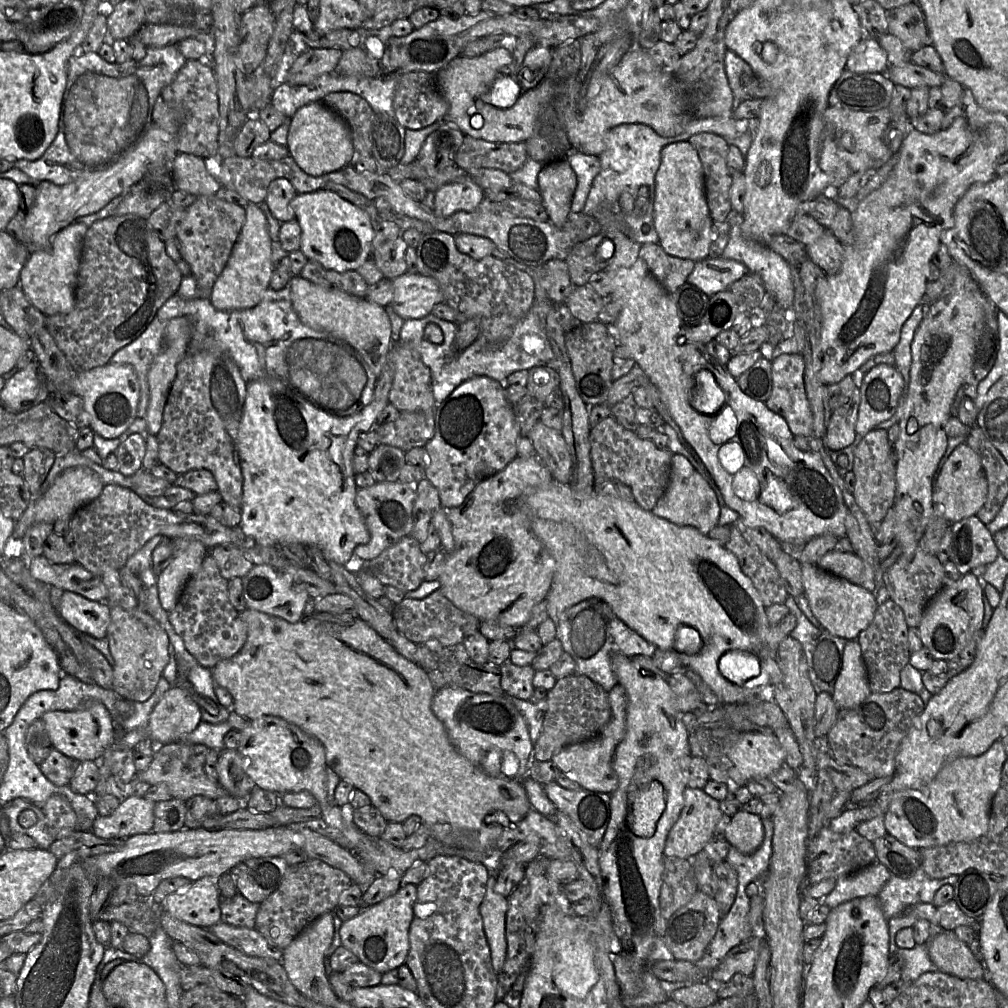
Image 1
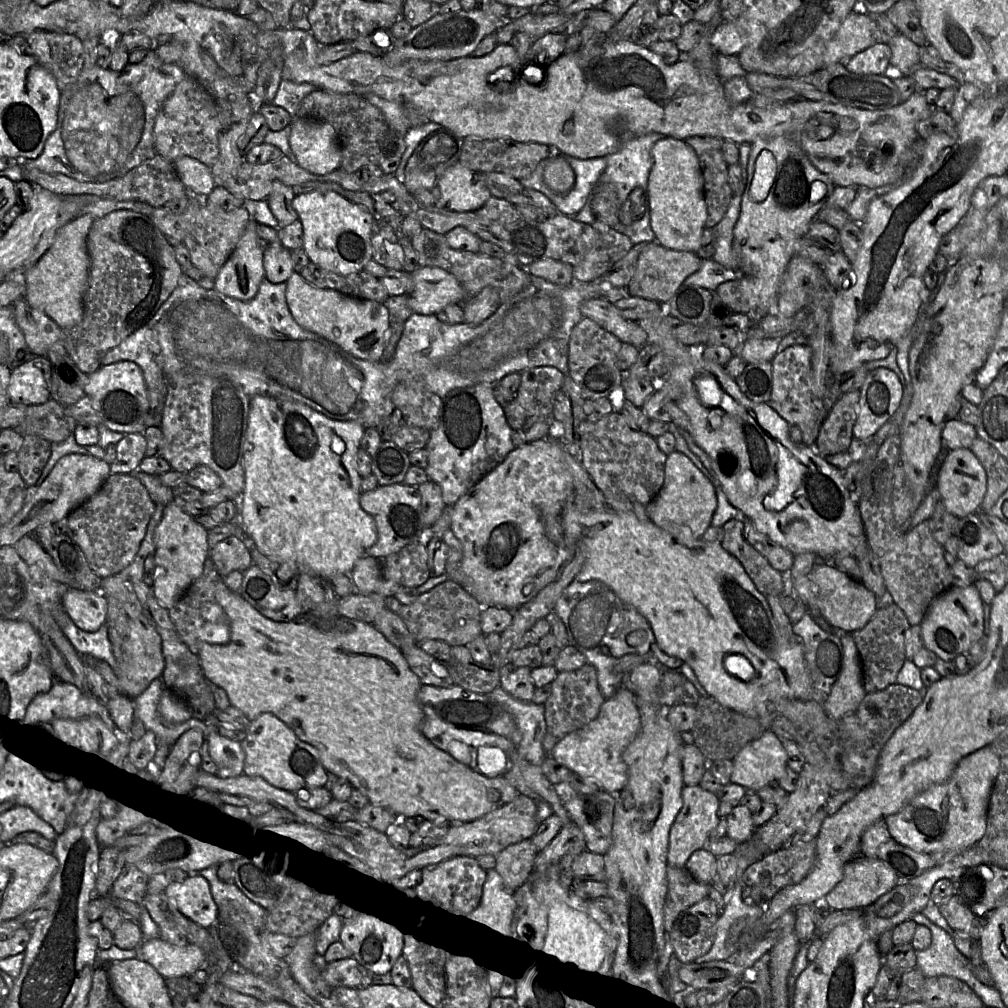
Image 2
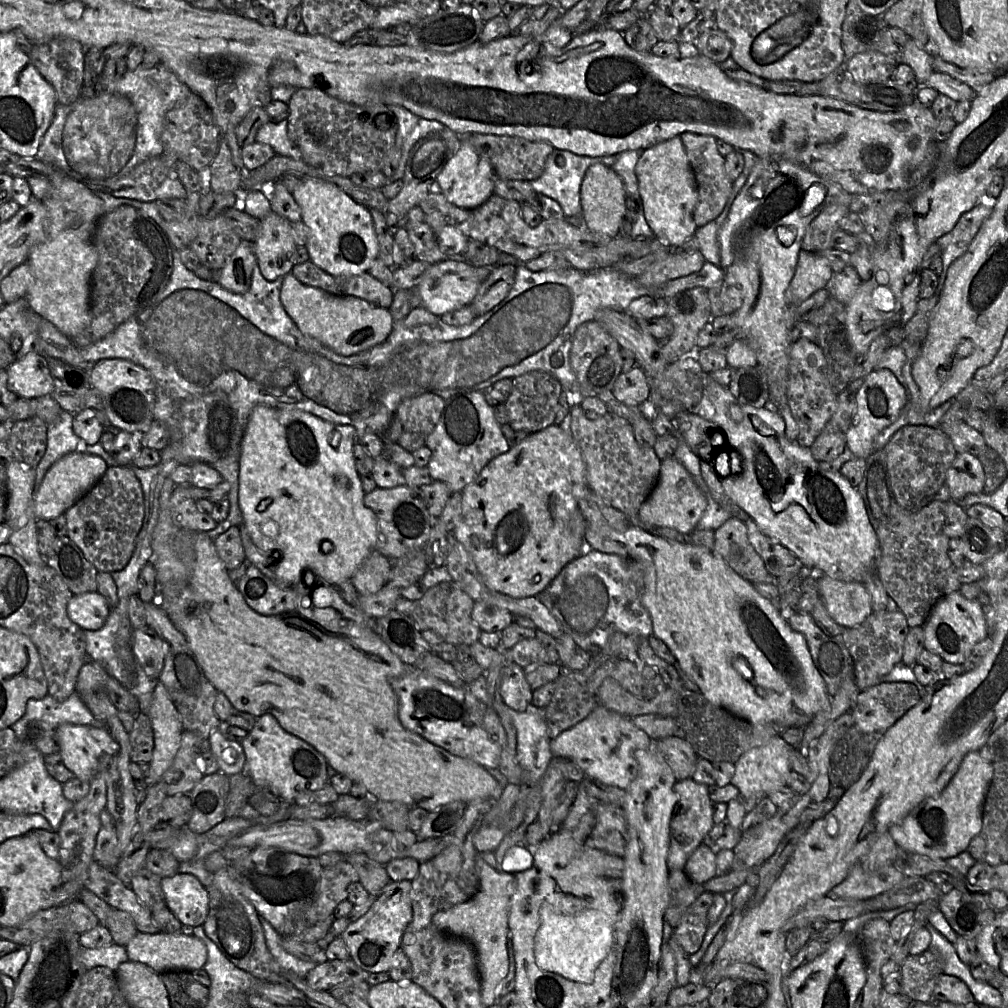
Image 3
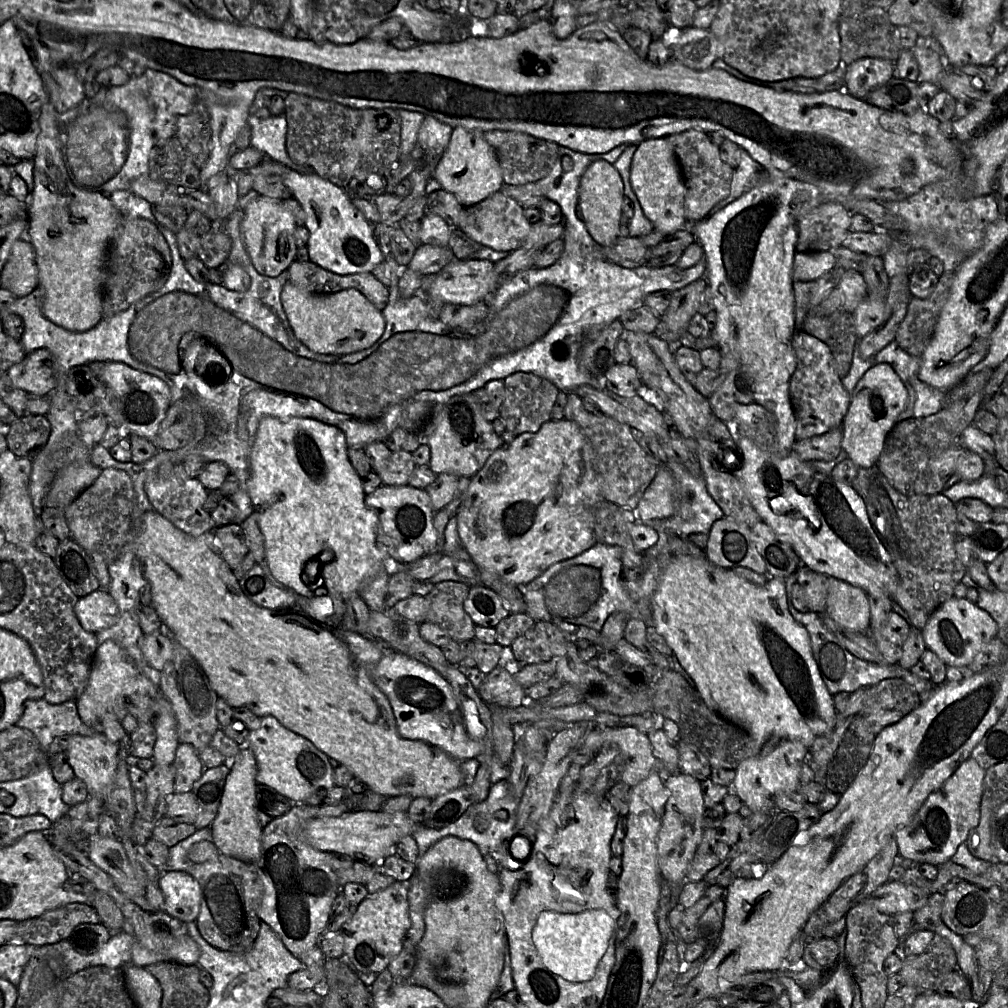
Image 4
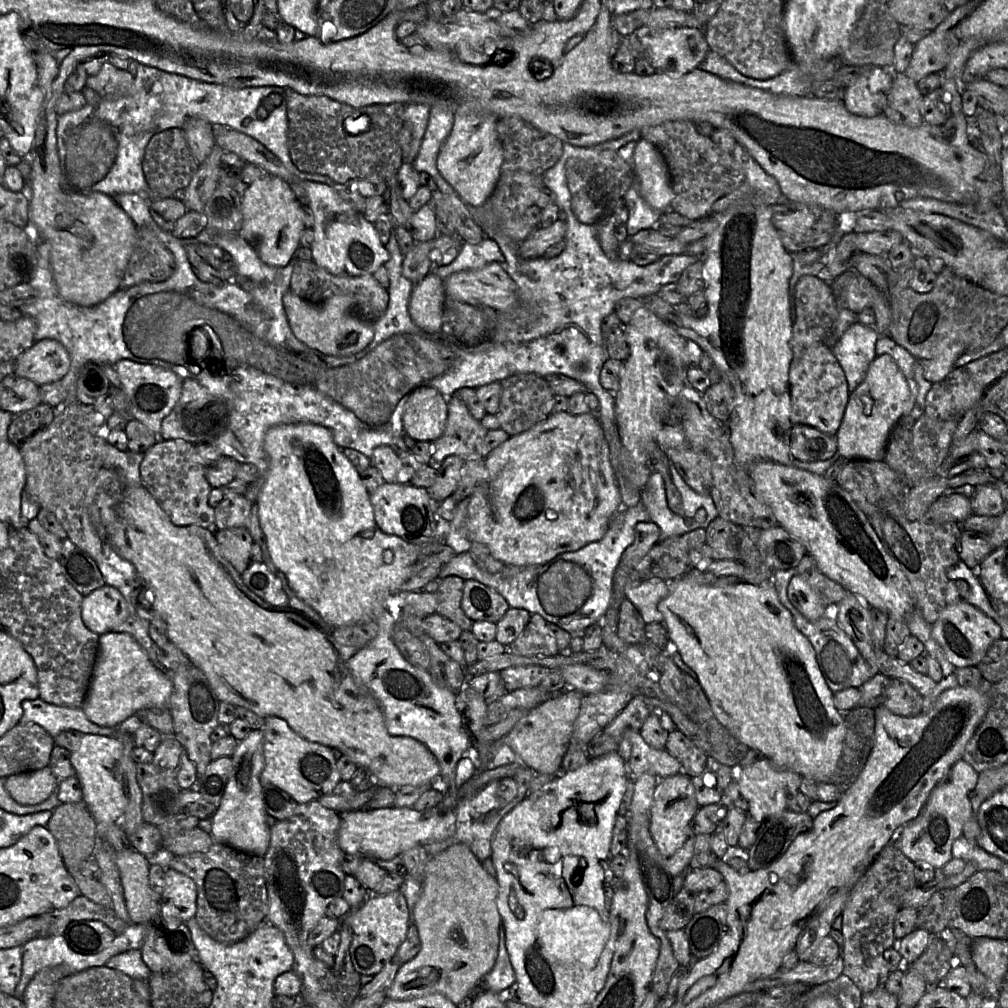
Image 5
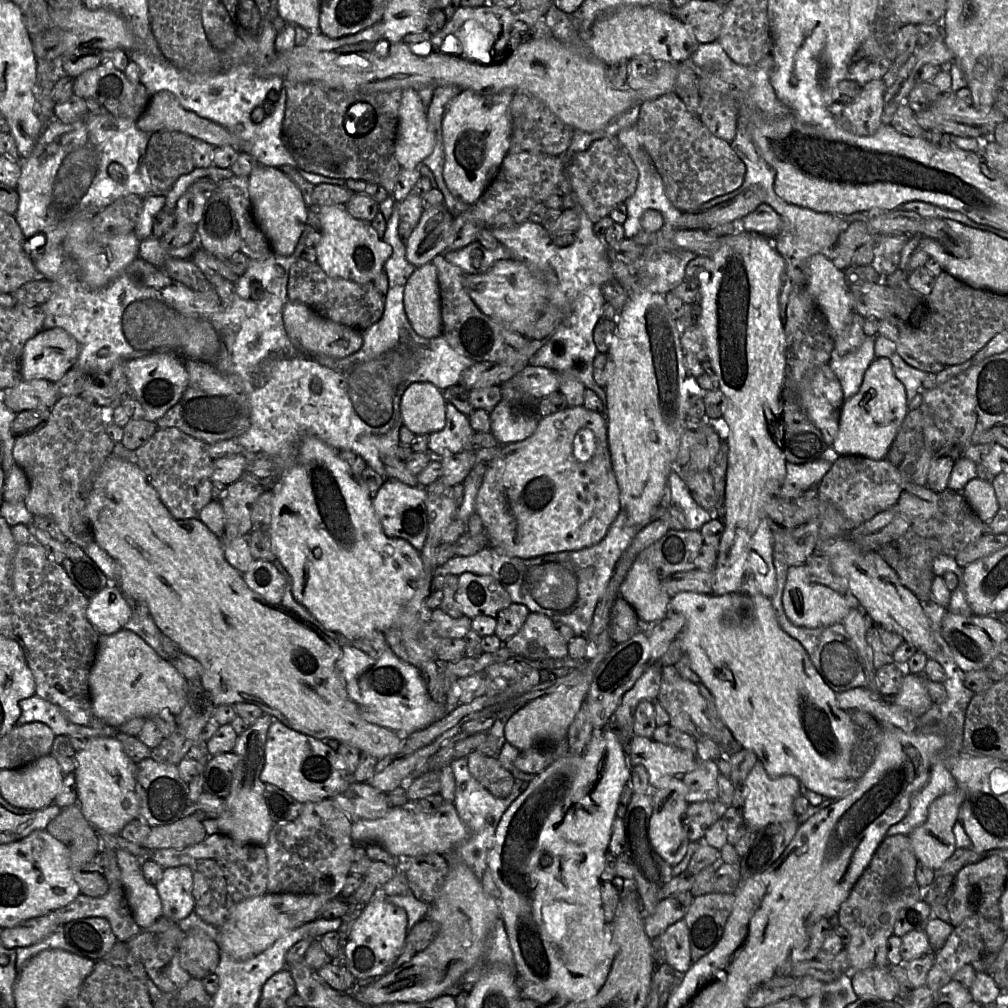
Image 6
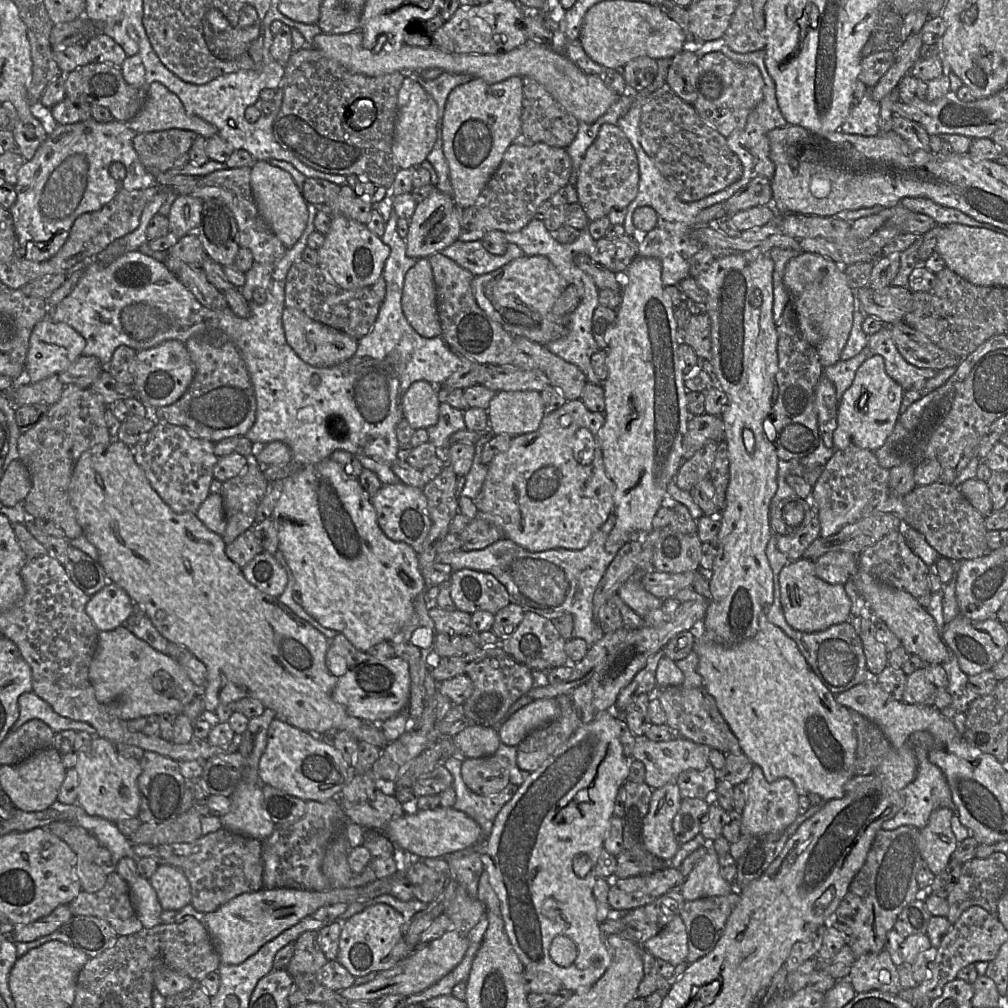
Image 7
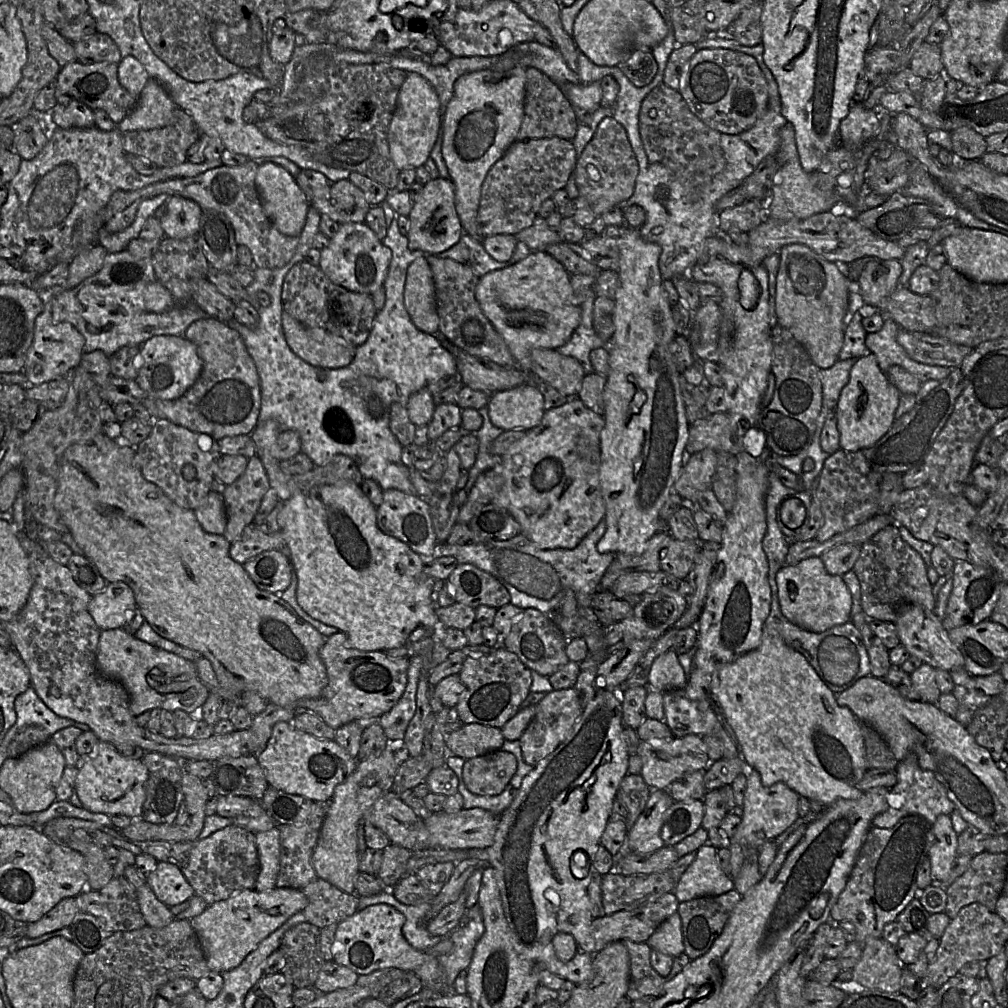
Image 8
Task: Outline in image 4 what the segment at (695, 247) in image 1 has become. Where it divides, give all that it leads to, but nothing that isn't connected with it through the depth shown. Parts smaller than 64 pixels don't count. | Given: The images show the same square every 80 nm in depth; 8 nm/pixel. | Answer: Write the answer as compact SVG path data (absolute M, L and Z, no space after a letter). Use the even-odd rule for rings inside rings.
M667 138L648 139L637 145L631 163L631 185L654 229L672 234L687 228L688 220L684 211L686 188L673 145Z

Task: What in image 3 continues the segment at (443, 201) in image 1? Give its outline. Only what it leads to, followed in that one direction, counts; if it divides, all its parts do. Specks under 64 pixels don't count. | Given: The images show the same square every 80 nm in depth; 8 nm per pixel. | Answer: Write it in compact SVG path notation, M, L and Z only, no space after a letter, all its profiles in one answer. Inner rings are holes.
M468 136L461 137L457 153L445 164L436 180L441 193L456 207L473 209L482 205L493 193L497 176L487 157L479 154L470 144Z

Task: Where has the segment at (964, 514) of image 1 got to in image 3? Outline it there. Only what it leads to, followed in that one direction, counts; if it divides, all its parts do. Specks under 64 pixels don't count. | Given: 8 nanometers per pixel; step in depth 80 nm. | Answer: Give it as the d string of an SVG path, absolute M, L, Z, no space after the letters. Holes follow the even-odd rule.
M959 452L946 472L945 485L952 501L959 502L970 494L984 491L985 473L977 456Z

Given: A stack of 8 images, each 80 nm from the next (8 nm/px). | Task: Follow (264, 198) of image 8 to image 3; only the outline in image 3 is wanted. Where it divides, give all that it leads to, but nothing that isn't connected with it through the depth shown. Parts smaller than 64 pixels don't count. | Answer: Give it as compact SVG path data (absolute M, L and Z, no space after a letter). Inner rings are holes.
M273 211L260 219L260 231L253 247L260 272L268 281L285 277L295 265L298 246L291 225L290 221Z

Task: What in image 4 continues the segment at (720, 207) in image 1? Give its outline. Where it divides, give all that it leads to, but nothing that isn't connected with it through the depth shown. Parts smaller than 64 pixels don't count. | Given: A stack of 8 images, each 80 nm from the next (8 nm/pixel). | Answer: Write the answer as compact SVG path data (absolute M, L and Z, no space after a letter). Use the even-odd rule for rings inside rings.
M690 129L665 138L673 145L685 184L684 211L686 219L692 224L702 221L719 202L728 197L735 170L721 159L719 147L709 139L705 132Z

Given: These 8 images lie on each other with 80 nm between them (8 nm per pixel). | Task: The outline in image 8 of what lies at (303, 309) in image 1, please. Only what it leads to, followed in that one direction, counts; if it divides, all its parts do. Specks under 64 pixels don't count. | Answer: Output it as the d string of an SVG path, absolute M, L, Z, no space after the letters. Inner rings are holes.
M282 312L282 329L287 345L299 358L312 366L335 369L348 365L356 346L320 328L310 328Z

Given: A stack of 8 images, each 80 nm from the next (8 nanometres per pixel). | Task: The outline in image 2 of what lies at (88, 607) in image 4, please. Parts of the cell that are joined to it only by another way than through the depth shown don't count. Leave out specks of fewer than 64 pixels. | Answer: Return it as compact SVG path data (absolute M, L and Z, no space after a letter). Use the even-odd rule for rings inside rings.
M69 588L62 605L73 623L83 631L97 632L107 621L108 604L101 591Z

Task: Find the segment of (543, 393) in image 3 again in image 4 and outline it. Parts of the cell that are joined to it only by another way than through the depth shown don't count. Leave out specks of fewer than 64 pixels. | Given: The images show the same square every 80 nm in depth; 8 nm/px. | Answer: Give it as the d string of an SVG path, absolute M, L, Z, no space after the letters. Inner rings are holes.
M516 372L503 379L505 396L499 408L499 416L504 421L506 430L520 435L536 432L552 419L552 408L559 389L549 380L530 372Z

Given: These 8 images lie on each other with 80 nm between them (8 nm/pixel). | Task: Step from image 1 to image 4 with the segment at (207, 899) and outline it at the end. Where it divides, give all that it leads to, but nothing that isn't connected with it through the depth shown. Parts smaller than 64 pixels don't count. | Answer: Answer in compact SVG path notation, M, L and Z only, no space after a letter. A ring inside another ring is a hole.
M184 871L162 872L159 886L164 896L164 912L181 923L196 921L200 912L198 881Z

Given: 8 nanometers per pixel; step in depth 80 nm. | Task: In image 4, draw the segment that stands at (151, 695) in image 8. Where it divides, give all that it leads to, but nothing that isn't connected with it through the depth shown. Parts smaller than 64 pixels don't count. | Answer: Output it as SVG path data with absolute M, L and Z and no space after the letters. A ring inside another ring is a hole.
M106 640L97 648L88 684L76 704L81 719L88 725L97 725L107 712L113 712L119 720L128 714L125 707L127 696L141 694L156 697L159 693L159 687L135 668L122 648L113 640Z

